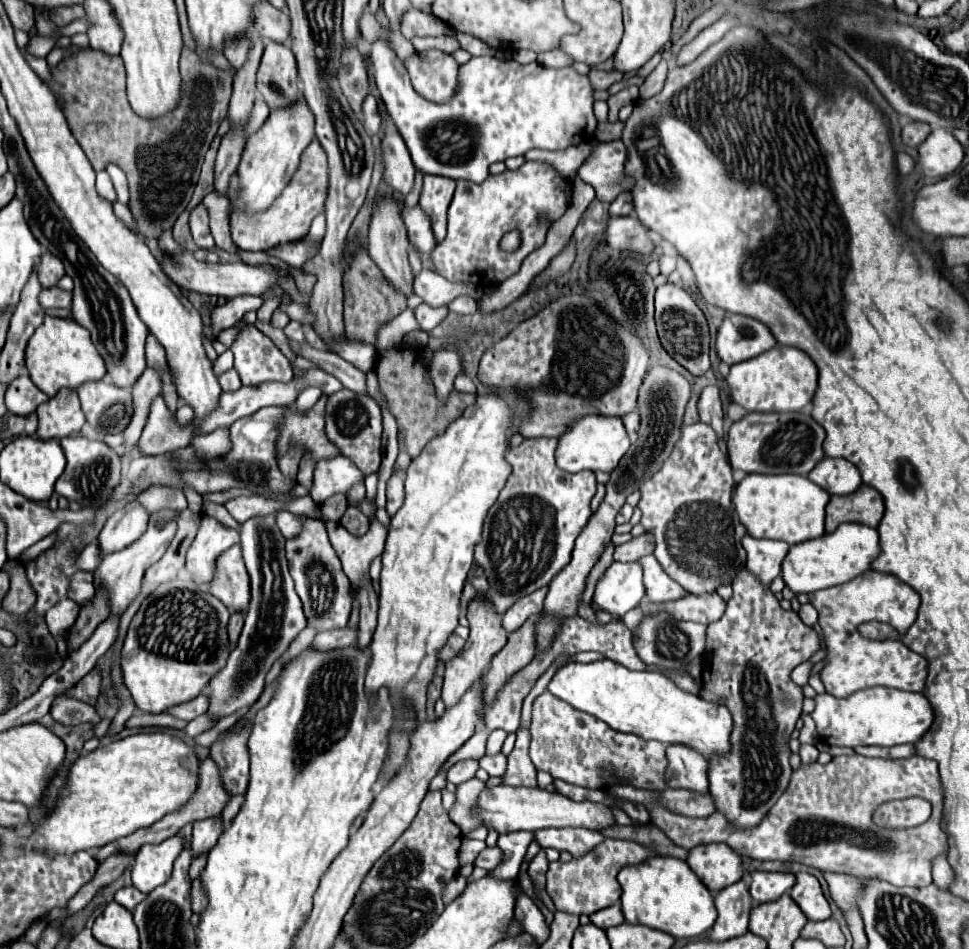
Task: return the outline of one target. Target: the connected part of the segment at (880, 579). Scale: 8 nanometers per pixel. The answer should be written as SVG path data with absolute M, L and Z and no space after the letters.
M869 569L853 581L821 589L809 597L819 611L819 625L827 643L827 665L821 671L827 693L833 697L845 697L875 685L917 693L925 689L925 677L929 671L929 661L925 657L907 649L899 639L875 641L859 633L859 625L869 621L881 621L891 625L899 634L906 633L915 622L919 609L919 595L909 585L897 581L893 575Z

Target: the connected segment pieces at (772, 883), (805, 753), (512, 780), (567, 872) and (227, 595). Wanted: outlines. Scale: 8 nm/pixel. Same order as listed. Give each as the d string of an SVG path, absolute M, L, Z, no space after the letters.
M755 871L751 881L751 897L755 903L769 903L777 901L789 887L795 883L793 873L765 873L765 871Z
M801 745L799 757L801 757L801 763L803 763L803 765L809 765L809 763L815 763L815 761L817 761L819 751L817 751L815 745Z
M517 729L517 741L515 749L507 757L507 773L503 775L505 785L525 785L525 787L535 787L537 785L537 771L533 767L533 761L529 759L529 731L527 729Z
M605 839L595 849L587 851L581 857L573 857L569 863L563 863L563 861L549 863L547 895L555 903L557 911L593 915L599 909L619 903L621 887L617 883L617 873L625 865L641 863L643 859L649 859L653 855L657 855L657 851L653 847L643 847L635 841L625 841L625 839Z
M233 545L217 559L217 573L211 587L211 593L229 607L229 611L247 611L251 599L249 573L243 563L243 551L239 545Z

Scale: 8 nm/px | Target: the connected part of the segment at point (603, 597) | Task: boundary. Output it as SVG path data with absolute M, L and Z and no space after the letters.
M613 563L595 585L593 607L623 617L643 599L643 573L639 563Z

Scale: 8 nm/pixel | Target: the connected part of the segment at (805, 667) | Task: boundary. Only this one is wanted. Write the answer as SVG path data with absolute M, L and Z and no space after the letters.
M805 661L805 663L801 663L799 667L795 667L793 669L793 673L791 673L791 679L797 683L797 685L807 685L809 683L809 677L811 677L811 669L813 669L813 663L811 661Z

